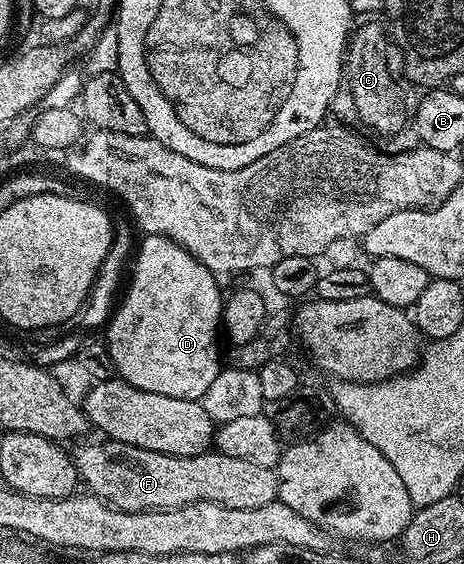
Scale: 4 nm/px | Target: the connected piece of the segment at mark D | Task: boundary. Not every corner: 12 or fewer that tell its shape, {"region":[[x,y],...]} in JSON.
{"region":[[144,234],[106,328],[118,378],[202,400],[224,296]]}

